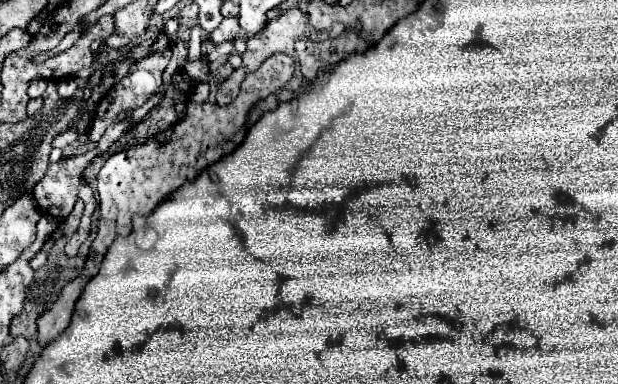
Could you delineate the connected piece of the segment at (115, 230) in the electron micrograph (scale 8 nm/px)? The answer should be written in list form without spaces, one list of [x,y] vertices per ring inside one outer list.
[[[271,55],[261,63],[257,71],[247,75],[241,83],[241,91],[237,99],[229,105],[217,105],[217,103],[187,103],[187,115],[183,115],[181,121],[177,121],[173,127],[153,135],[145,143],[139,143],[135,147],[129,147],[125,151],[119,151],[117,155],[111,155],[105,165],[99,169],[97,175],[97,191],[99,191],[99,229],[97,237],[93,241],[95,247],[91,247],[91,253],[85,261],[83,273],[73,279],[63,291],[59,293],[59,299],[39,315],[37,319],[37,345],[43,349],[51,341],[55,341],[61,331],[69,325],[73,305],[83,293],[87,281],[91,281],[93,275],[97,275],[101,259],[115,237],[129,235],[131,231],[131,217],[135,213],[149,215],[167,195],[171,195],[175,189],[179,189],[185,181],[193,181],[199,171],[213,165],[221,157],[229,155],[233,151],[233,135],[235,143],[241,143],[241,139],[247,135],[247,115],[251,107],[259,101],[283,87],[295,69],[295,61],[289,55]]]

